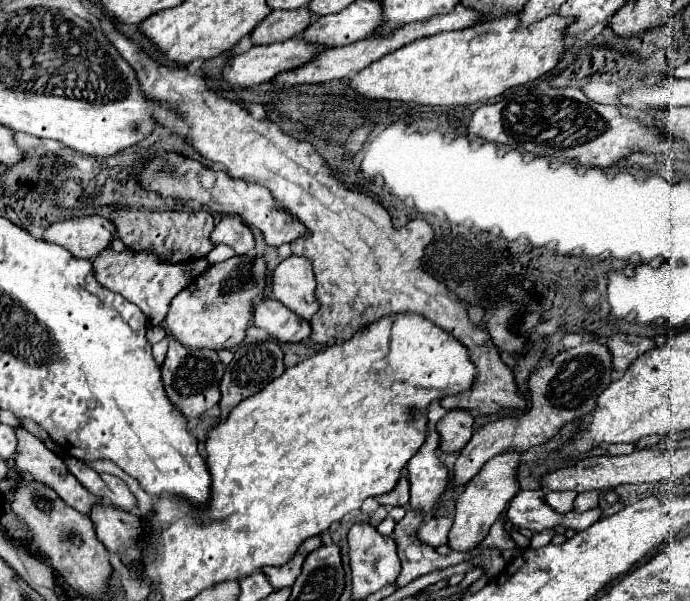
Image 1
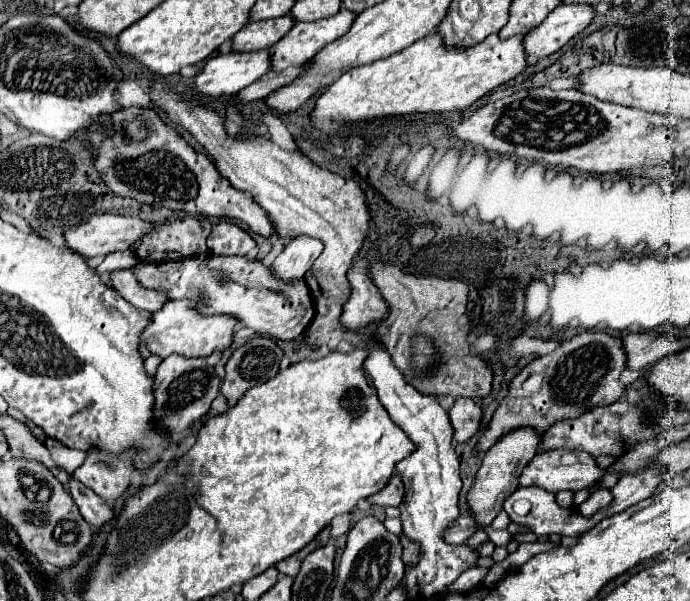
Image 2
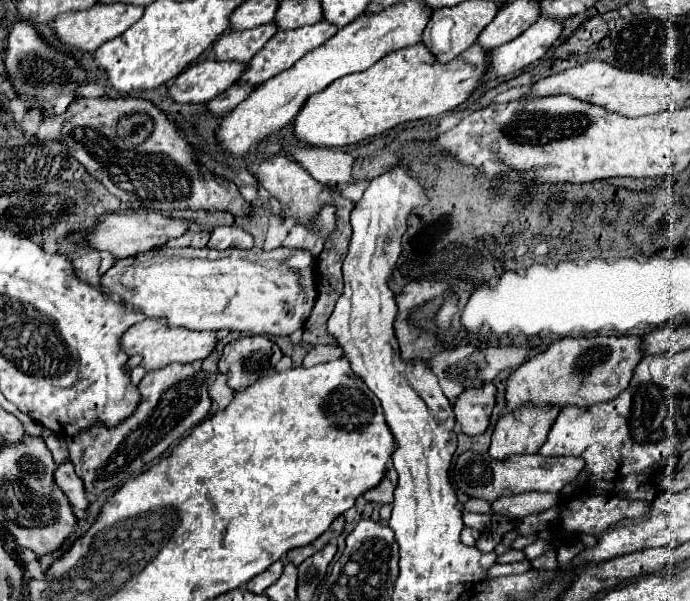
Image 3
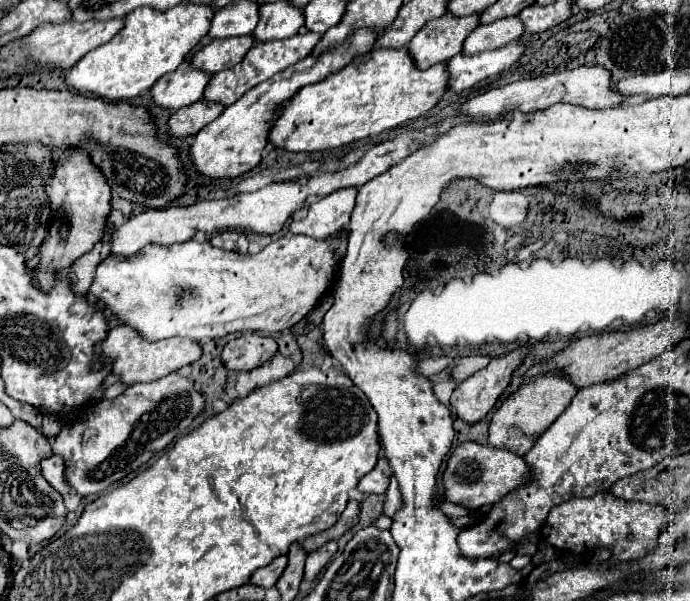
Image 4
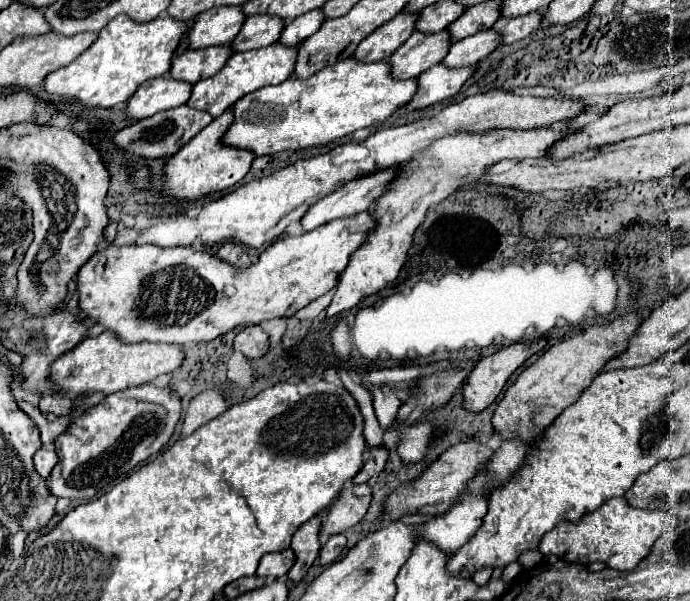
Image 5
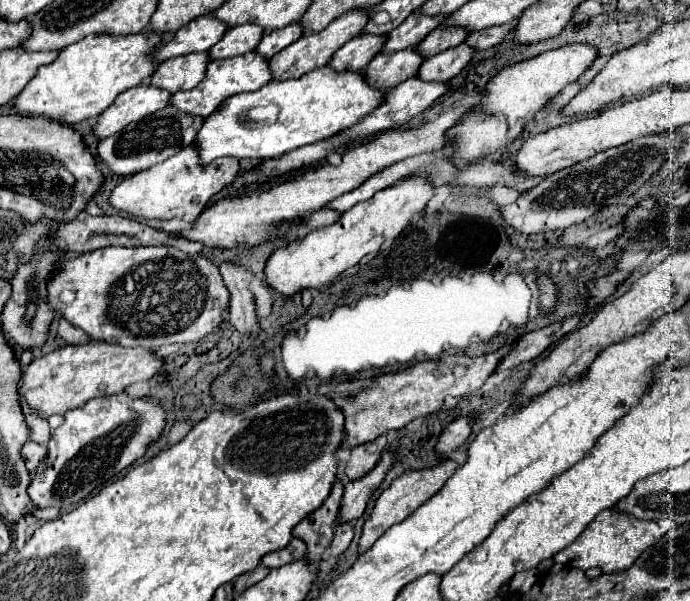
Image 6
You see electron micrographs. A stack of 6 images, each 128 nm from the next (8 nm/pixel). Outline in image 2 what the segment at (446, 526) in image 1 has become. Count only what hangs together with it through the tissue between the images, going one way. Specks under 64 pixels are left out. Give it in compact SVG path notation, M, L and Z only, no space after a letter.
M464 512L464 514L448 528L448 532L444 534L444 540L446 540L448 544L464 544L476 530L478 530L476 520L474 520L468 512Z

